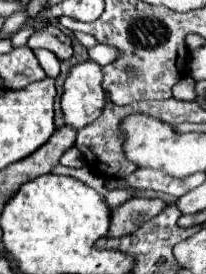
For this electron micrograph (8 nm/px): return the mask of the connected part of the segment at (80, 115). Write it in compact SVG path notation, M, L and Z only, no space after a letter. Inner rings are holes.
M90 58L74 64L66 76L60 104L64 122L72 128L80 130L94 122L104 106L102 66Z

